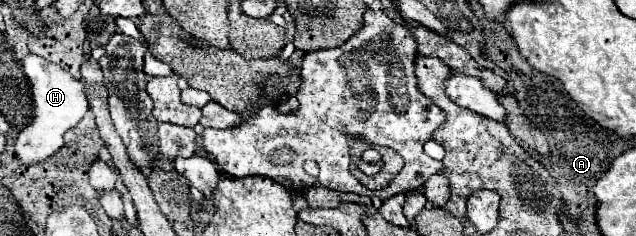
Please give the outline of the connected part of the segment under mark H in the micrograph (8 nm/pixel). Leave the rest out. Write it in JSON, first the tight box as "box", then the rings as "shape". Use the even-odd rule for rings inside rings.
{"box":[16,54,88,166],"shape":[[[26,54],[22,58],[24,74],[32,88],[32,100],[34,100],[34,120],[22,128],[22,132],[16,138],[16,156],[22,166],[34,166],[46,158],[50,158],[56,150],[64,144],[64,132],[68,128],[74,128],[78,120],[88,110],[88,100],[84,94],[84,82],[76,80],[68,72],[64,72],[58,64],[52,64],[36,54]]]}

